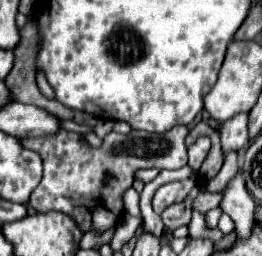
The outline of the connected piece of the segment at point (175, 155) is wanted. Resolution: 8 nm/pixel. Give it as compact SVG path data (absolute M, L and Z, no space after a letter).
M176 126L164 134L150 134L142 130L132 130L128 136L110 132L102 138L102 146L94 148L80 138L76 132L58 130L56 134L46 134L38 138L20 140L24 148L40 154L44 162L42 182L30 196L30 206L36 212L58 210L70 214L80 230L86 232L106 232L116 226L122 212L122 194L132 186L134 172L140 168L168 168L176 170L186 166L188 154L184 138L188 134L186 126Z

